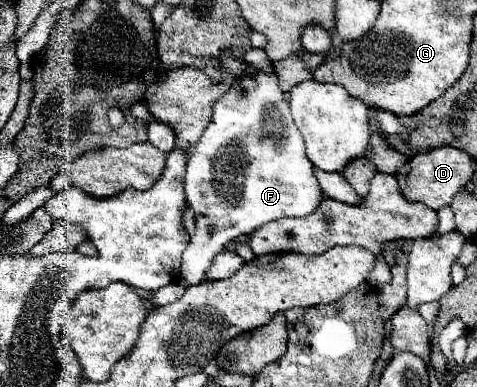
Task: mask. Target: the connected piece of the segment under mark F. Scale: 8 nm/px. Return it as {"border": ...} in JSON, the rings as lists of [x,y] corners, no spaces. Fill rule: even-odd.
{"border":[[[250,66],[250,74],[230,86],[216,102],[208,128],[190,150],[184,192],[188,206],[196,214],[196,234],[182,254],[180,280],[184,286],[206,282],[212,260],[224,250],[226,242],[248,236],[278,218],[308,216],[320,206],[322,190],[314,178],[314,166],[306,156],[302,134],[278,86],[276,72],[262,72]],[[266,112],[266,120],[274,122],[264,136]]]}

